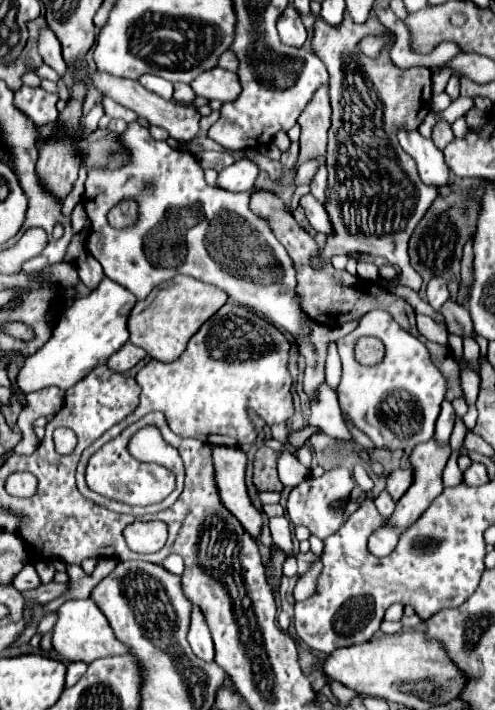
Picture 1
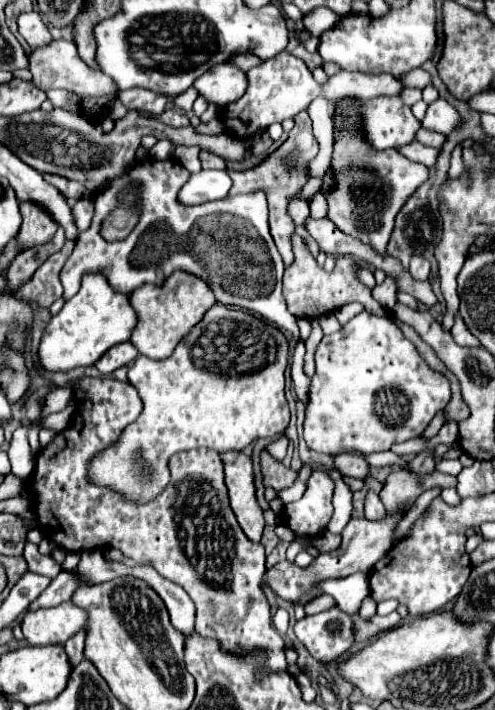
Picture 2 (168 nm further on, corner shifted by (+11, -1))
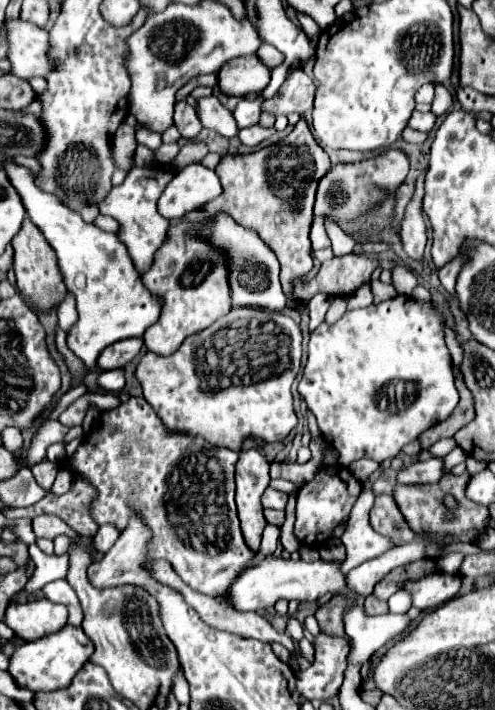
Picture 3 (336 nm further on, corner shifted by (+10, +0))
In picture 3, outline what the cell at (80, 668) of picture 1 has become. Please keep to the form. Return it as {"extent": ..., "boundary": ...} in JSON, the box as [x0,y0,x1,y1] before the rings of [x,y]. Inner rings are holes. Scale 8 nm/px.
{"extent":[42,579,82,627],"boundary":[[[60,579],[60,581],[52,581],[48,585],[42,587],[44,591],[44,597],[54,601],[54,603],[62,603],[66,605],[70,611],[70,617],[68,617],[68,623],[74,625],[74,627],[80,627],[82,625],[82,609],[80,609],[80,603],[78,603],[78,597],[74,593],[74,589],[68,585],[66,579]]]}

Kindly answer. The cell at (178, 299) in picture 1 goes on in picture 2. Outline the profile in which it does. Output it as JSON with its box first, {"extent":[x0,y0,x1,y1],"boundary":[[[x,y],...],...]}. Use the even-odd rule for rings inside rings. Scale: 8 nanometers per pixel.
{"extent":[131,270,217,360],"boundary":[[[175,270],[161,286],[145,284],[131,292],[131,304],[139,316],[139,322],[131,336],[131,344],[139,350],[139,354],[153,360],[163,360],[173,354],[179,340],[187,336],[197,322],[201,322],[201,318],[211,306],[217,304],[217,300],[209,284],[203,282],[199,276]]]}

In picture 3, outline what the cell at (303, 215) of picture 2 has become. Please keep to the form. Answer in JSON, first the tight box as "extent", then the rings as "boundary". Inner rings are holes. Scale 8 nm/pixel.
{"extent":[310,217,330,251],"boundary":[[[314,217],[314,221],[312,221],[310,241],[312,241],[312,251],[324,249],[330,245],[330,239],[326,237],[326,231],[324,231],[324,221],[320,221],[320,217]]]}

